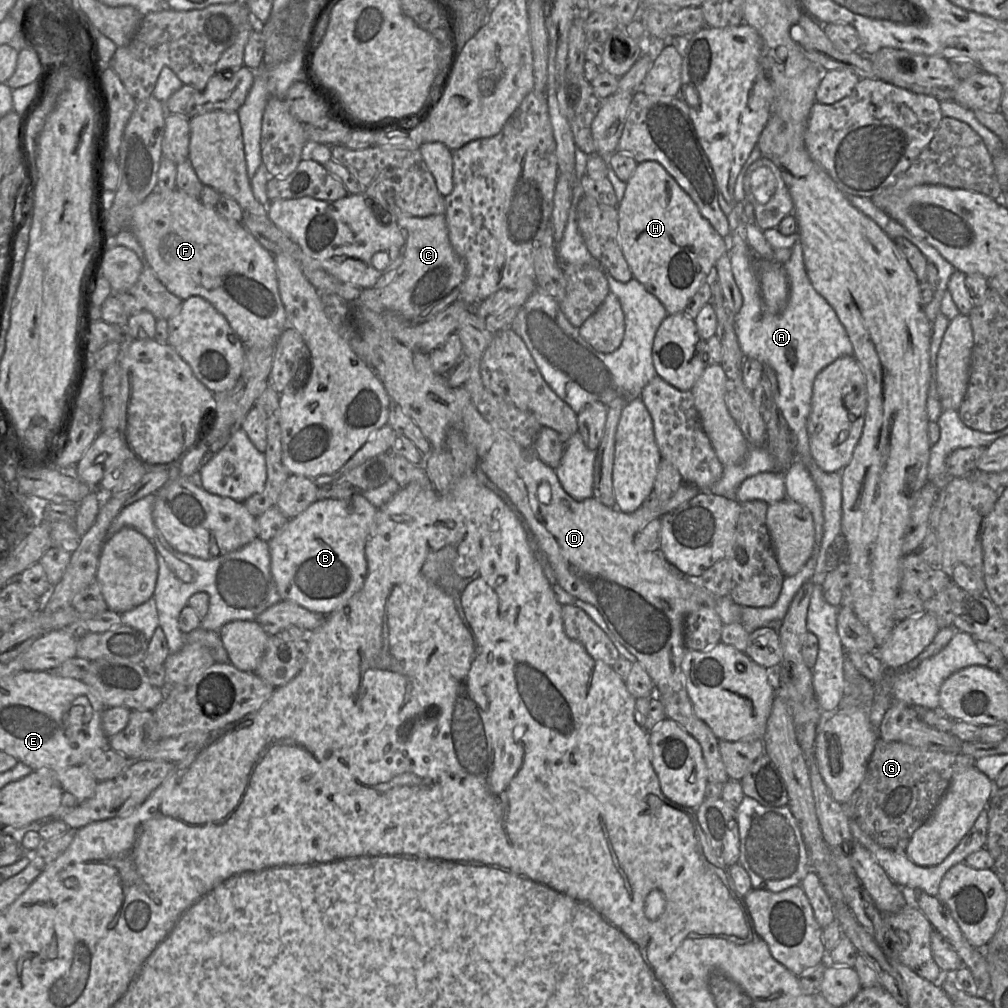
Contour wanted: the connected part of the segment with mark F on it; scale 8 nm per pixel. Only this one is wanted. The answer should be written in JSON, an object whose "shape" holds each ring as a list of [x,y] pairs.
{"shape":[[[177,188],[154,190],[128,217],[127,228],[134,232],[141,244],[147,265],[170,293],[182,300],[201,296],[209,301],[224,315],[245,346],[268,347],[277,342],[287,327],[287,317],[279,293],[275,257],[241,222],[220,216],[215,209],[206,207],[200,198]]]}

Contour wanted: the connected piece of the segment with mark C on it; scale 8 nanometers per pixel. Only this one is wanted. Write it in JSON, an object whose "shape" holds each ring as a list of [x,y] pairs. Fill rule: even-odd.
{"shape":[[[443,214],[398,216],[396,221],[404,233],[402,261],[394,271],[380,276],[374,286],[363,288],[358,303],[375,312],[394,312],[411,323],[424,322],[460,297],[465,264],[450,243]]]}

